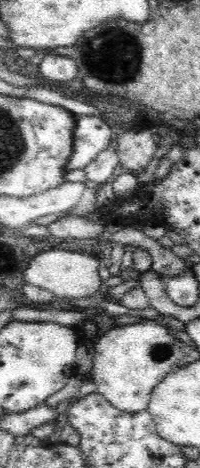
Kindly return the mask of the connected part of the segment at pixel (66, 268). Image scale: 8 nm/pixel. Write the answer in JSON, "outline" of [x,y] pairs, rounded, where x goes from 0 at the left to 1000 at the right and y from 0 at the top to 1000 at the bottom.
{"outline":[[[255,532],[165,549],[115,581],[125,605],[245,620],[295,639],[415,637],[480,632],[515,598],[495,592],[495,558],[435,541],[330,532]]]}

